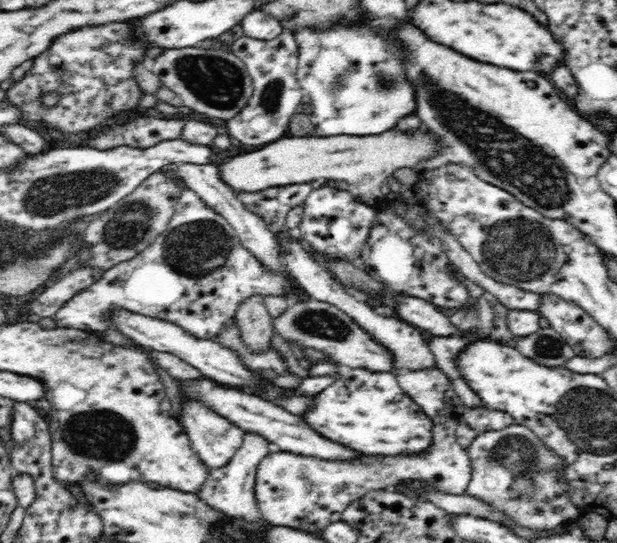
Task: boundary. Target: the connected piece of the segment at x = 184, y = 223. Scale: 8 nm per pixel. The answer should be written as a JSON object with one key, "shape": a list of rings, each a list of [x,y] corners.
{"shape":[[[184,189],[178,197],[174,215],[166,229],[158,235],[145,251],[134,259],[118,263],[105,271],[98,281],[78,292],[60,307],[54,318],[58,328],[74,328],[102,333],[112,328],[110,311],[122,309],[179,325],[198,339],[214,339],[221,328],[234,319],[238,306],[253,295],[281,295],[304,290],[292,277],[268,271],[246,248],[241,246],[234,228],[227,219],[216,213],[194,191]]]}

